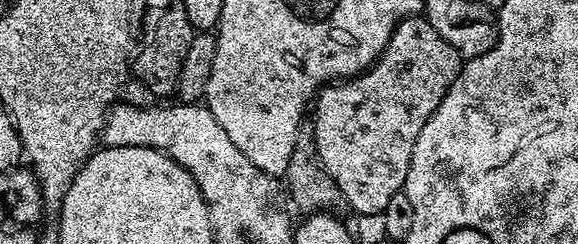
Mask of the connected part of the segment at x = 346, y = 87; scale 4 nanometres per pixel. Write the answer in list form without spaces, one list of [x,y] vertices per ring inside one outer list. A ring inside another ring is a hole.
[[[427,17],[403,18],[370,69],[339,84],[329,84],[316,95],[314,136],[318,156],[334,184],[338,184],[349,207],[353,206],[360,214],[380,216],[394,195],[403,191],[418,132],[426,128],[426,120],[430,120],[438,104],[442,104],[442,96],[446,96],[450,84],[454,84],[454,80],[460,75],[461,65],[460,53],[450,44],[446,44],[442,36],[438,36],[436,29],[428,23]]]

